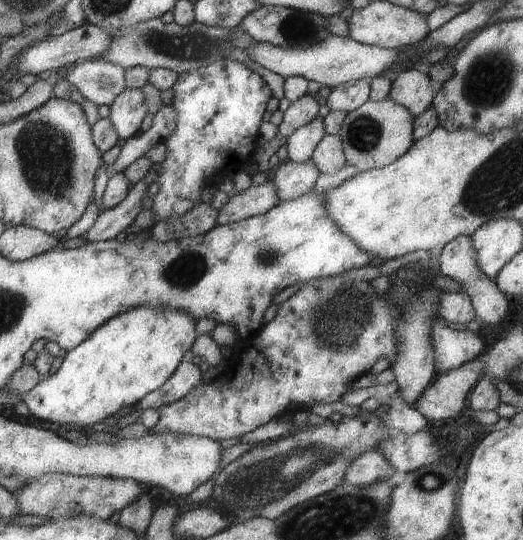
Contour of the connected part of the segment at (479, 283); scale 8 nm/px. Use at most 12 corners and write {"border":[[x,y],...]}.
{"border":[[471,236],[436,253],[439,273],[458,282],[476,320],[500,323],[507,297],[481,274]]}

